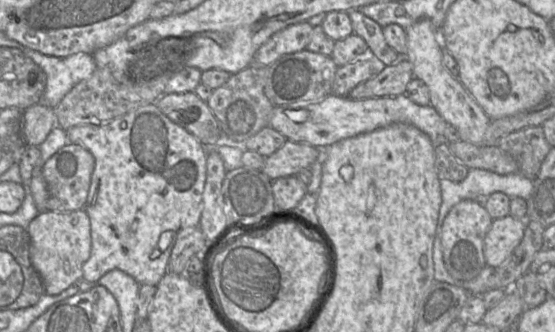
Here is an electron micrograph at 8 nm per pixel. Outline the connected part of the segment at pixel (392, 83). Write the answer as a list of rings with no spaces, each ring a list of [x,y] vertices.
[[[402,57],[381,72],[356,86],[350,93],[352,99],[398,96],[405,94],[407,85],[414,77],[411,62]]]

